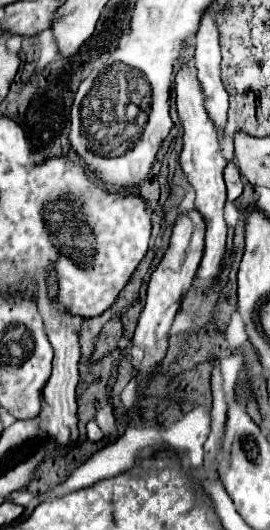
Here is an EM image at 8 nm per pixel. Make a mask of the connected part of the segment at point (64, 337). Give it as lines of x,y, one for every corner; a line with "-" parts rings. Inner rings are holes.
63,325
57,333
47,335
53,349
55,349
55,359
53,359
53,375
47,381
47,387
43,389
43,411
39,413
39,419
43,419
43,429
59,443
73,443
77,441
77,403
75,403
75,389
79,385
79,335
71,325

